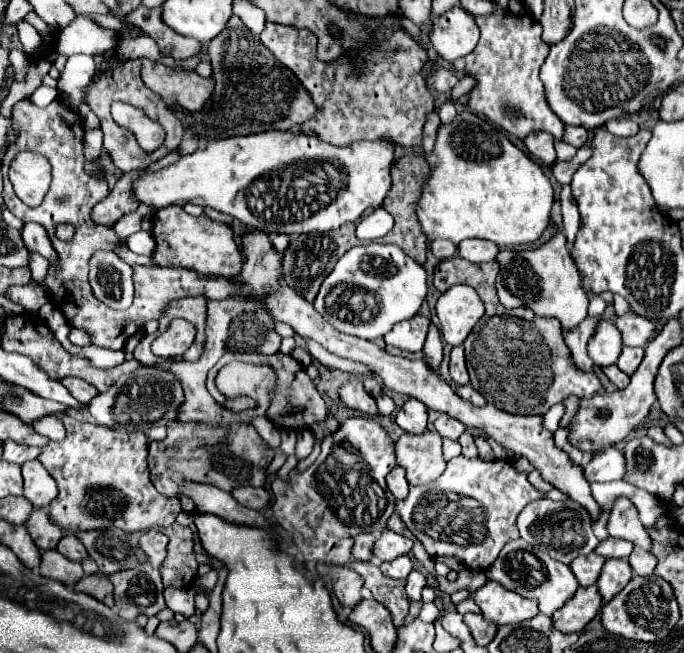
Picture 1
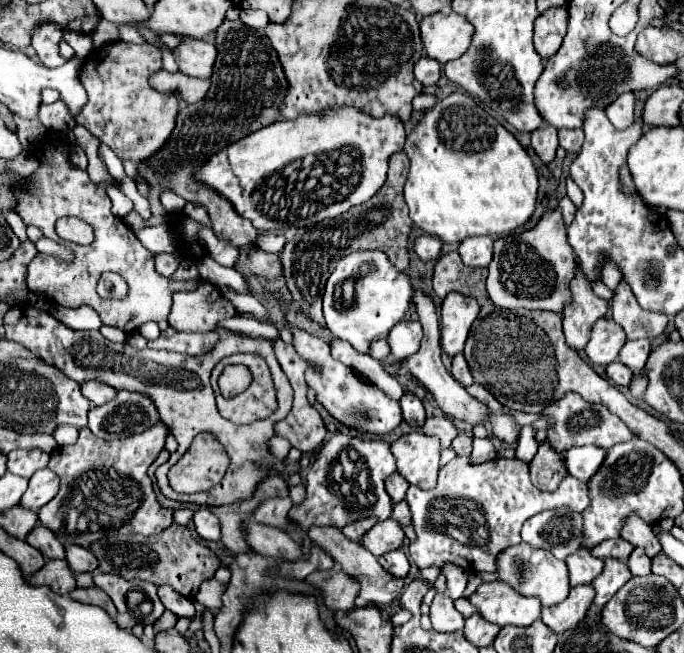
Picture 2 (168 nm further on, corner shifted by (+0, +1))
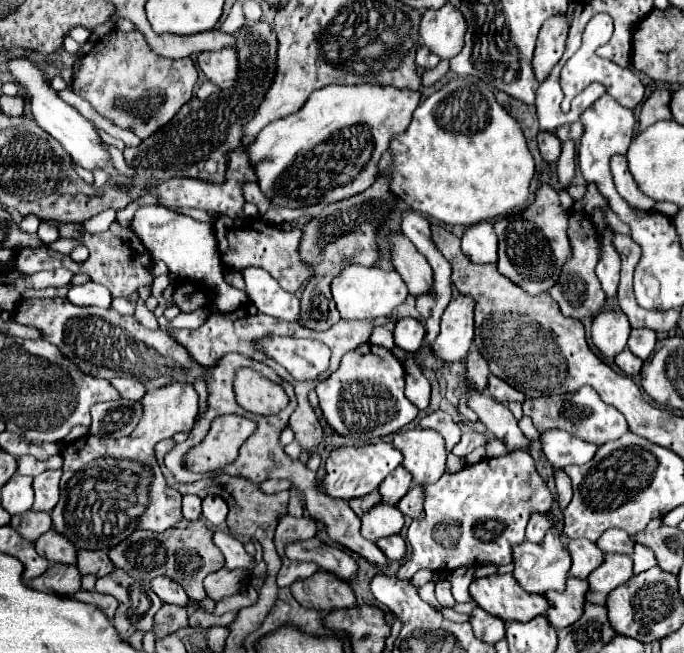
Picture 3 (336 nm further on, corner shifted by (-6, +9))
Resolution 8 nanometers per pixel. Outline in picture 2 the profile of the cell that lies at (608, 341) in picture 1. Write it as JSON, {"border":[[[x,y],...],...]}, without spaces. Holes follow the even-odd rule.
{"border":[[[602,317],[592,327],[592,335],[586,345],[586,355],[594,365],[608,365],[618,357],[624,343],[626,335],[620,325],[616,325],[612,319]]]}

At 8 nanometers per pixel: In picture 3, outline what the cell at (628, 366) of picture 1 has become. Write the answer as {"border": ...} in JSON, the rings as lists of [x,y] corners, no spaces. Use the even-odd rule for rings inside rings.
{"border":[[[632,329],[628,339],[628,349],[640,357],[642,361],[650,357],[652,349],[656,345],[656,333],[652,329]]]}

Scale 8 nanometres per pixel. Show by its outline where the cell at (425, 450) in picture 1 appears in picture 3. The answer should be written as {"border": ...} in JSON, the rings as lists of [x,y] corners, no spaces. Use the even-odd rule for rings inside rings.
{"border":[[[402,429],[392,445],[404,455],[402,465],[412,473],[416,485],[436,483],[446,469],[446,449],[442,437],[430,429]]]}

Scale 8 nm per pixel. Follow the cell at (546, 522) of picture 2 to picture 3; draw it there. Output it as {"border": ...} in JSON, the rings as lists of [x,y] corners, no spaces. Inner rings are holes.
{"border":[[[534,513],[528,521],[528,527],[526,527],[526,539],[532,543],[542,543],[542,537],[550,529],[550,525],[552,525],[550,517]]]}

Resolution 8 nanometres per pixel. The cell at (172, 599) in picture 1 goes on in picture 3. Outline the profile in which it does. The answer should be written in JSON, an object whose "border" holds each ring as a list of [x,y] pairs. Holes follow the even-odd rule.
{"border":[[[156,577],[156,579],[152,579],[152,581],[150,581],[150,587],[154,589],[154,593],[156,593],[164,603],[182,605],[182,607],[186,607],[186,603],[188,603],[186,591],[184,591],[178,583],[174,583],[172,579],[168,579],[168,577]]]}

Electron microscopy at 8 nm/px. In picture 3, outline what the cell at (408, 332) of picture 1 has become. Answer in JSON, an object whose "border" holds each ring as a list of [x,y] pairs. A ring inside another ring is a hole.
{"border":[[[400,319],[394,327],[394,341],[400,349],[404,349],[406,353],[416,353],[420,349],[420,343],[424,339],[424,325],[416,319]]]}

